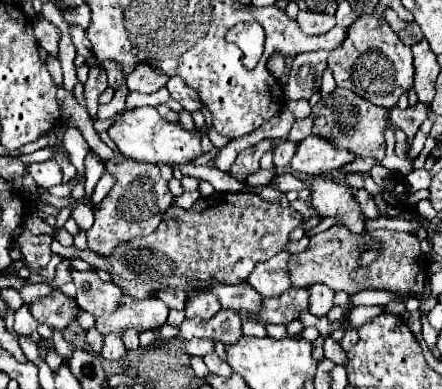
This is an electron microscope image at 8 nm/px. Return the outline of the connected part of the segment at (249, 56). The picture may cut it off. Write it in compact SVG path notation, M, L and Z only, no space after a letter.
M254 21L238 23L228 31L226 41L236 43L242 49L246 67L256 67L256 63L264 51L264 29Z

